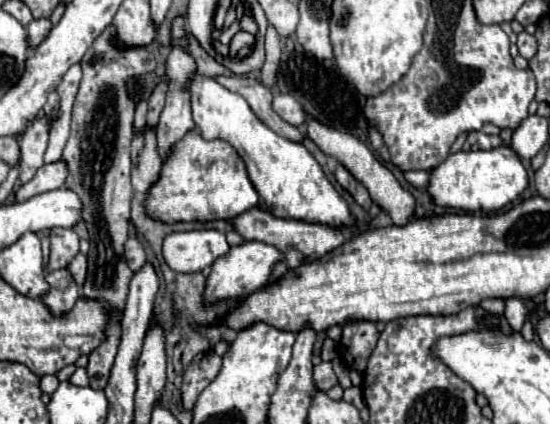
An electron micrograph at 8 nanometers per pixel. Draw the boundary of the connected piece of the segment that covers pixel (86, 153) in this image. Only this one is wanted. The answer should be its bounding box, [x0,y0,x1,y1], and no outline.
[63,26,155,388]

